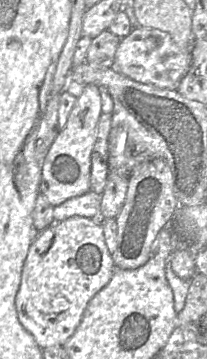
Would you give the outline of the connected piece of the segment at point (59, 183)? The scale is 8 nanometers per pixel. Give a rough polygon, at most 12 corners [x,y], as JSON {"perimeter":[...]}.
{"perimeter":[[85,85],[43,159],[51,206],[90,191],[101,114]]}

